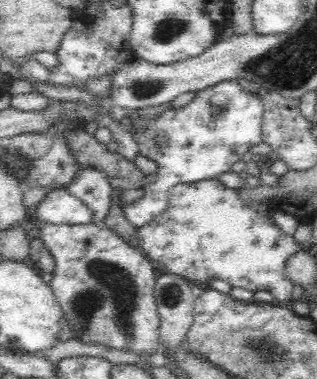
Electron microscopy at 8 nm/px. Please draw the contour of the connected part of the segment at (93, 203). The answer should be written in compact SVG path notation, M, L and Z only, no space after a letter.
M78 164L76 176L68 182L70 194L81 200L94 213L93 222L103 225L110 208L111 188L106 174L93 166Z

